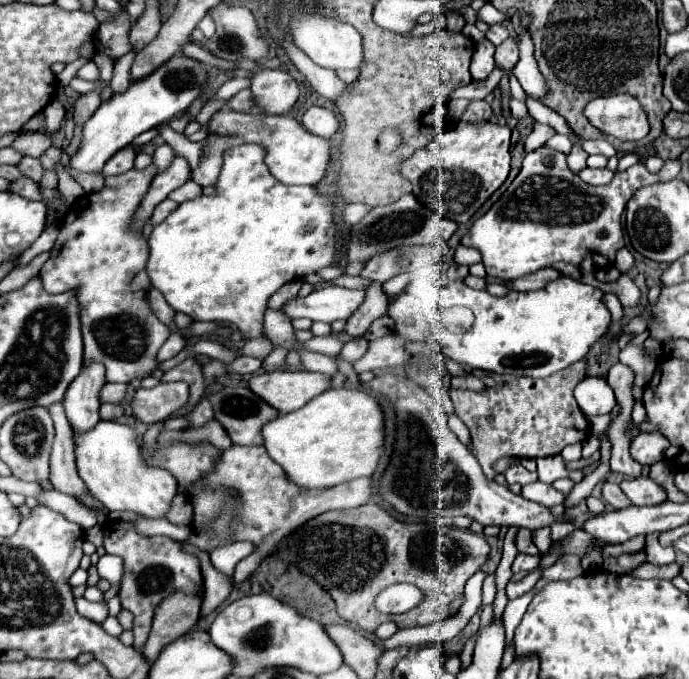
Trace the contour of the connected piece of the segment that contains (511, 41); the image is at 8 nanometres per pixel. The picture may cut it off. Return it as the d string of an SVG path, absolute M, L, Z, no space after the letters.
M509 36L501 46L497 46L495 50L495 62L499 66L503 66L505 70L513 70L519 62L519 48L513 36Z

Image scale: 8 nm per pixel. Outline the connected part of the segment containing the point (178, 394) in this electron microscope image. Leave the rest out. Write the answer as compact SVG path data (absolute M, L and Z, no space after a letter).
M185 382L157 384L151 390L139 388L131 400L133 416L141 424L155 424L167 420L167 416L179 410L189 398L189 386Z

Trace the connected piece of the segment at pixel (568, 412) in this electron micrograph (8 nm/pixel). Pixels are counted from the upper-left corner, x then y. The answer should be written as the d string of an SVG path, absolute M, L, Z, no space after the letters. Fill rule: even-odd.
M585 360L567 366L547 378L517 378L503 386L493 386L483 394L469 390L451 390L451 400L457 418L469 428L485 476L497 476L495 462L501 458L539 458L555 456L567 444L583 442L589 432L589 422L577 408L573 388L585 378Z

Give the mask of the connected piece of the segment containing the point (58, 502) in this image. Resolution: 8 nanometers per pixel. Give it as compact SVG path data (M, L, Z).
M55 488L41 490L39 496L37 496L37 502L43 504L43 506L49 506L55 512L63 514L67 520L73 520L73 522L81 524L83 530L93 528L97 524L97 514L91 508L79 504L77 498L67 496L63 492L55 490Z

